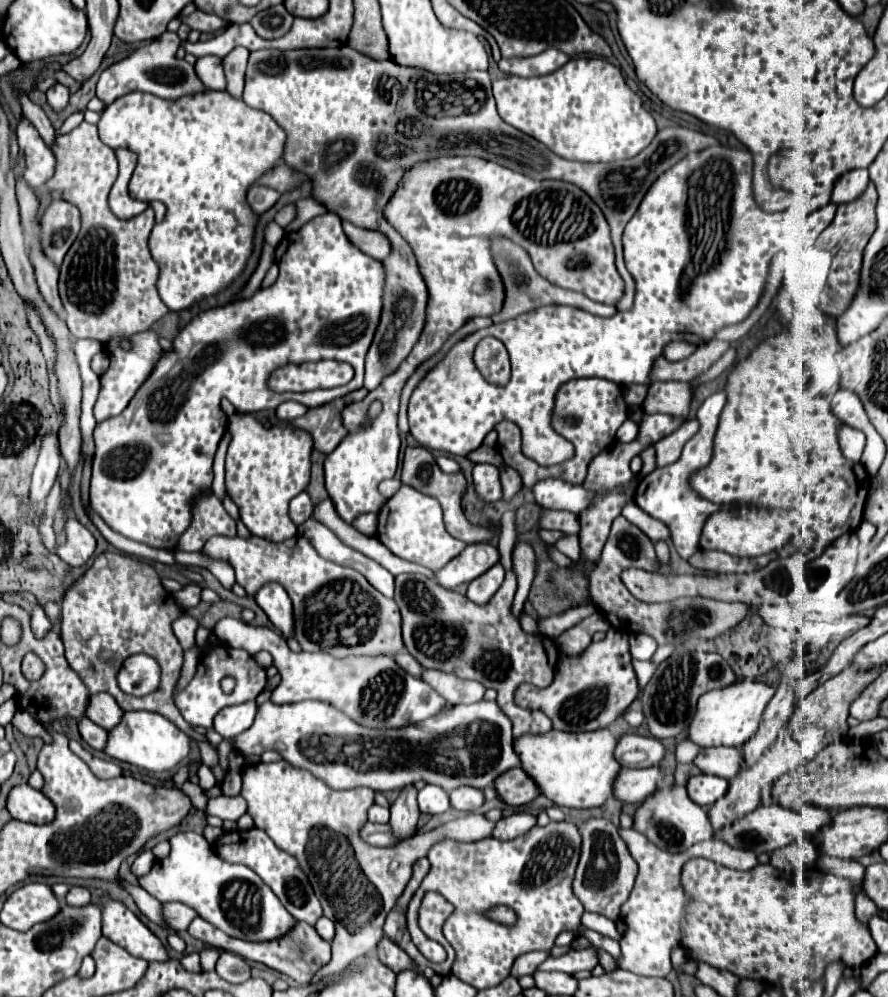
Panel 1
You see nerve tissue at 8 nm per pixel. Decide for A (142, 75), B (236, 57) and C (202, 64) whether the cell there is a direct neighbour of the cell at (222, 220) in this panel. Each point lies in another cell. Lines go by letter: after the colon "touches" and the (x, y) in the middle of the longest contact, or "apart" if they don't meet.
A: touches (155, 95)
B: touches (232, 95)
C: touches (214, 89)

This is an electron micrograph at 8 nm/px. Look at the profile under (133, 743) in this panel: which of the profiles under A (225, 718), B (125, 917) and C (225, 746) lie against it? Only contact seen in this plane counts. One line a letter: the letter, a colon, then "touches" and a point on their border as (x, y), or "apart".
A: apart
B: apart
C: apart

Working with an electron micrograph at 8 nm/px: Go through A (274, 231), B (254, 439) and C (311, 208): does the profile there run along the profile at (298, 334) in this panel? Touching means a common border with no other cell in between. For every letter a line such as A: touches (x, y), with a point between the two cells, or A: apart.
A: touches (280, 239)
B: touches (246, 412)
C: touches (306, 221)

